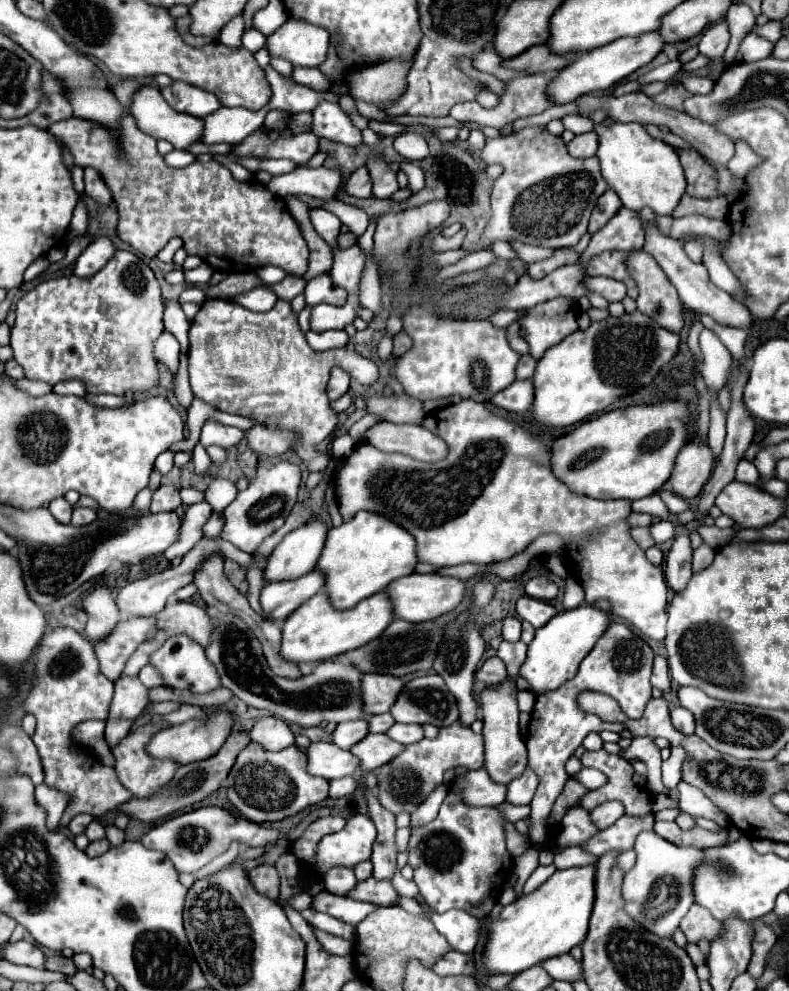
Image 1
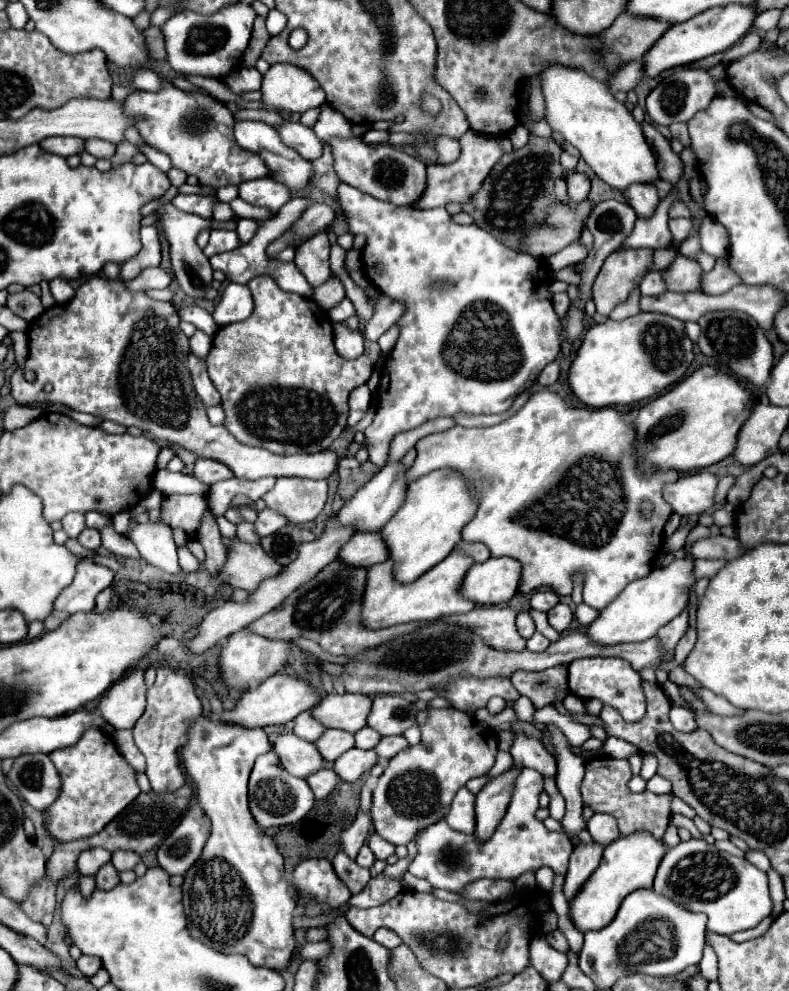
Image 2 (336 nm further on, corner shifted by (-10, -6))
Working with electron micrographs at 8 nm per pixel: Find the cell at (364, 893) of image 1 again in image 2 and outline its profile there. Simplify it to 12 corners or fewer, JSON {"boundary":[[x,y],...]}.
{"boundary":[[338,852],[332,860],[338,878],[358,894],[370,880],[370,870]]}

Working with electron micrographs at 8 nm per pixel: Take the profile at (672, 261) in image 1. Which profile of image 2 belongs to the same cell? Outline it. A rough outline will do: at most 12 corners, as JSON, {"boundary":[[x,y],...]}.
{"boundary":[[632,184],[622,196],[638,216],[660,202],[654,184]]}

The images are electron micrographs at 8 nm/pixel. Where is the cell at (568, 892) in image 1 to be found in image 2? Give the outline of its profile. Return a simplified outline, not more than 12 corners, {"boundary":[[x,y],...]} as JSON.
{"boundary":[[650,832],[610,842],[570,902],[582,932],[610,924],[630,892],[652,888],[666,844]]}

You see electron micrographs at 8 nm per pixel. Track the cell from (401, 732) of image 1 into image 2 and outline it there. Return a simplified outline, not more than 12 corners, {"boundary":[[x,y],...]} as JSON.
{"boundary":[[402,736],[382,738],[374,752],[390,760],[408,744]]}

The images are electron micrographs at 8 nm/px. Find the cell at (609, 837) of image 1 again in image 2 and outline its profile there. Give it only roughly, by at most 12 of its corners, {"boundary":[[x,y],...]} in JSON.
{"boundary":[[520,770],[488,842],[444,824],[408,872],[456,892],[480,878],[566,874],[572,844],[535,813],[542,774]]}

